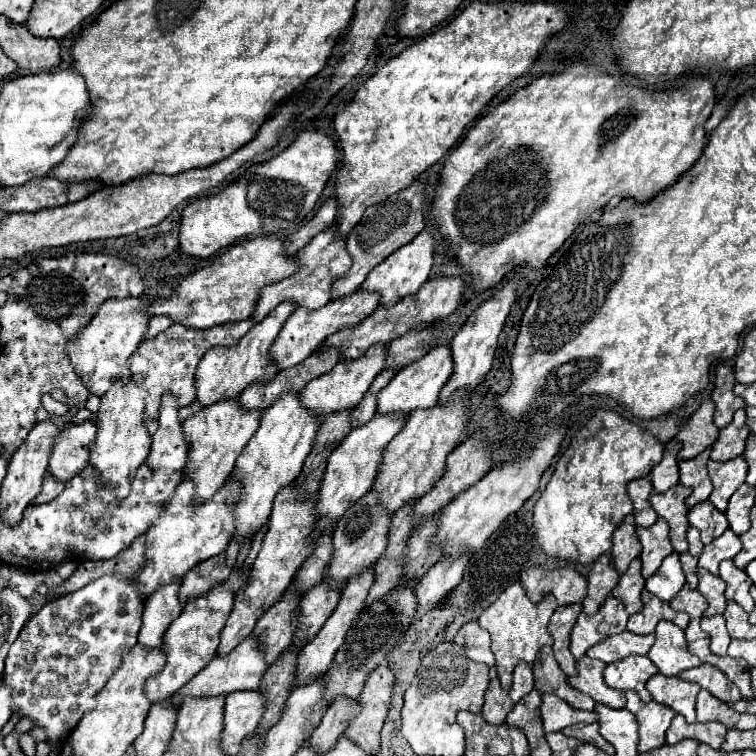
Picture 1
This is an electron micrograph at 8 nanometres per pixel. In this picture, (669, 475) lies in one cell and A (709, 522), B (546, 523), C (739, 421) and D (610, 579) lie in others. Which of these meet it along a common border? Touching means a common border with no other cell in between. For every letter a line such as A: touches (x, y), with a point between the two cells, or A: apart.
A: apart
B: touches (659, 462)
C: apart
D: apart

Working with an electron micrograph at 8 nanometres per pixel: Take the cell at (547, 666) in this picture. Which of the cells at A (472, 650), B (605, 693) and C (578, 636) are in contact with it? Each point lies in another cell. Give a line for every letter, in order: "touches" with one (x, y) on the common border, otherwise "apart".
A: apart
B: touches (580, 691)
C: apart

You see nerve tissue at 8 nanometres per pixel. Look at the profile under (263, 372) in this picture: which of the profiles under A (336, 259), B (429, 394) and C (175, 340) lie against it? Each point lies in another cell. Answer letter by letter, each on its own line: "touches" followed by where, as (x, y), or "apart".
A: touches (275, 307)
B: apart
C: touches (210, 349)

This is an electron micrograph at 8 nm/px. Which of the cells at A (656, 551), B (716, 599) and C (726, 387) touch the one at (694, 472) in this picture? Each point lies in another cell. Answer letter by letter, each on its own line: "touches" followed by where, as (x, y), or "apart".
A: apart
B: apart
C: apart

